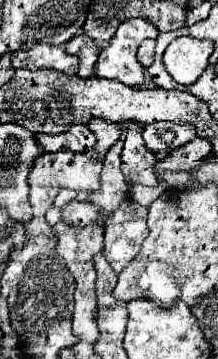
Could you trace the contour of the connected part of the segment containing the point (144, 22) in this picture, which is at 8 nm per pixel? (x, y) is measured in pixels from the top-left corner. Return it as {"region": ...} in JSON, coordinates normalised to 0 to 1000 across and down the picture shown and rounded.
{"region":[[[638,47],[564,58],[500,125],[454,148],[445,214],[537,220],[592,242],[638,242],[656,231],[665,198],[638,181],[619,148],[665,109],[711,109],[720,97],[729,86],[683,53]]]}

